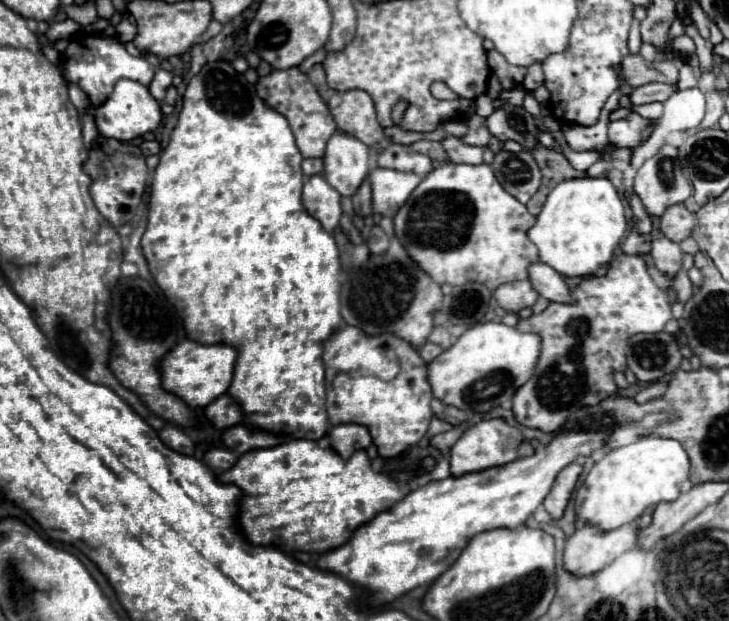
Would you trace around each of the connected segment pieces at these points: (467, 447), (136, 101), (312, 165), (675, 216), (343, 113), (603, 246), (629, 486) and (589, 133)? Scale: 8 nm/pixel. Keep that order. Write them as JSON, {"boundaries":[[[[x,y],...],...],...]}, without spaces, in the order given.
{"boundaries":[[[[497,417],[497,419],[483,419],[479,423],[475,423],[473,427],[469,427],[459,441],[451,447],[451,471],[453,475],[463,475],[463,473],[473,473],[473,471],[483,471],[495,465],[503,465],[509,461],[515,461],[519,455],[517,449],[523,443],[523,433],[509,425],[505,419]]],[[[121,79],[115,85],[113,95],[109,95],[109,99],[105,99],[105,103],[101,103],[101,105],[89,103],[89,97],[77,85],[69,85],[69,99],[71,99],[71,103],[77,107],[77,111],[81,115],[93,115],[99,133],[105,135],[107,139],[131,141],[135,137],[141,137],[147,131],[153,131],[161,121],[161,105],[159,105],[159,101],[155,101],[149,95],[149,89],[145,85],[141,85],[137,81],[129,81],[129,79]]],[[[305,159],[301,167],[303,167],[303,173],[307,177],[311,177],[311,175],[317,175],[323,171],[323,161],[321,159]]],[[[683,203],[669,207],[665,215],[661,215],[661,223],[659,223],[661,233],[673,239],[675,243],[681,243],[685,237],[689,237],[693,227],[695,227],[695,213],[687,211]]],[[[311,69],[311,83],[317,87],[323,101],[329,105],[331,115],[337,123],[337,129],[343,133],[351,133],[361,139],[365,145],[373,147],[385,139],[383,127],[377,121],[373,99],[367,91],[351,89],[351,91],[335,91],[325,85],[323,69]]],[[[577,177],[577,179],[565,179],[561,181],[549,195],[547,201],[537,215],[537,223],[529,229],[529,239],[537,245],[539,257],[543,263],[551,265],[561,275],[593,275],[601,265],[607,265],[619,243],[623,241],[627,233],[627,211],[625,203],[619,197],[619,191],[607,177]]],[[[641,437],[631,445],[613,449],[595,463],[585,483],[577,491],[577,517],[605,531],[631,523],[657,503],[677,499],[685,489],[683,483],[689,481],[689,467],[689,455],[675,439]]],[[[603,111],[603,115],[599,117],[599,121],[593,127],[581,127],[581,125],[563,125],[563,135],[567,145],[573,151],[591,151],[591,149],[599,149],[603,151],[603,157],[607,155],[607,125],[609,125],[609,115]]]]}

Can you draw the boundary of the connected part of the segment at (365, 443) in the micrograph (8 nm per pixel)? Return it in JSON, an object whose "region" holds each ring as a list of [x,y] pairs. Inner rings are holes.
{"region":[[[341,423],[341,425],[331,427],[329,443],[341,457],[347,459],[353,451],[367,449],[373,443],[373,439],[371,439],[371,433],[365,425]]]}

